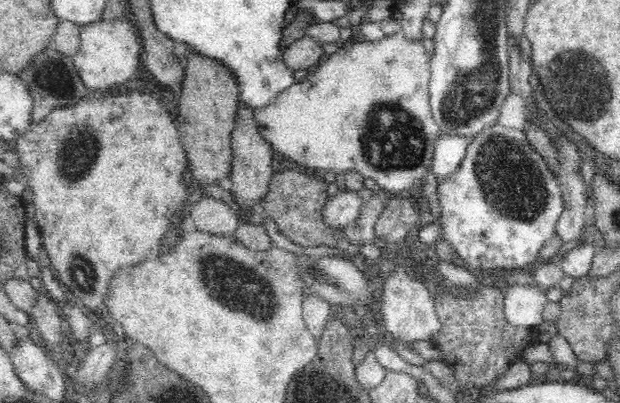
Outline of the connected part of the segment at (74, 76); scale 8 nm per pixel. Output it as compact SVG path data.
M53 42L47 50L38 54L24 71L20 72L19 77L34 97L32 118L39 123L45 120L52 110L64 106L73 106L81 98L87 97L89 93L89 89L81 81L77 69L75 69L74 59L59 53Z

